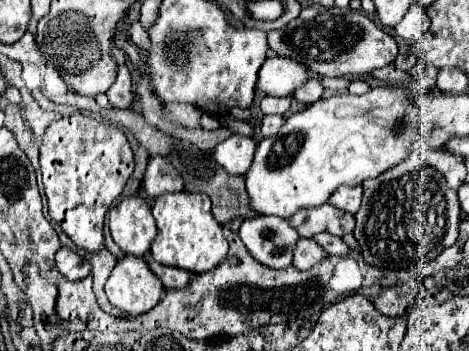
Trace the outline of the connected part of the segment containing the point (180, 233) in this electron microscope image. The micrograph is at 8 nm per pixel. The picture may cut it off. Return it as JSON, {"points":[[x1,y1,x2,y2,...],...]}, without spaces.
{"points":[[186,189,176,193,162,193,156,197,152,213,158,223,158,235,152,241,150,253,158,263,174,265,190,273,202,273,214,269,220,265,220,261,226,259,228,241,222,235,222,225,212,215,210,197,204,193,190,193]]}

